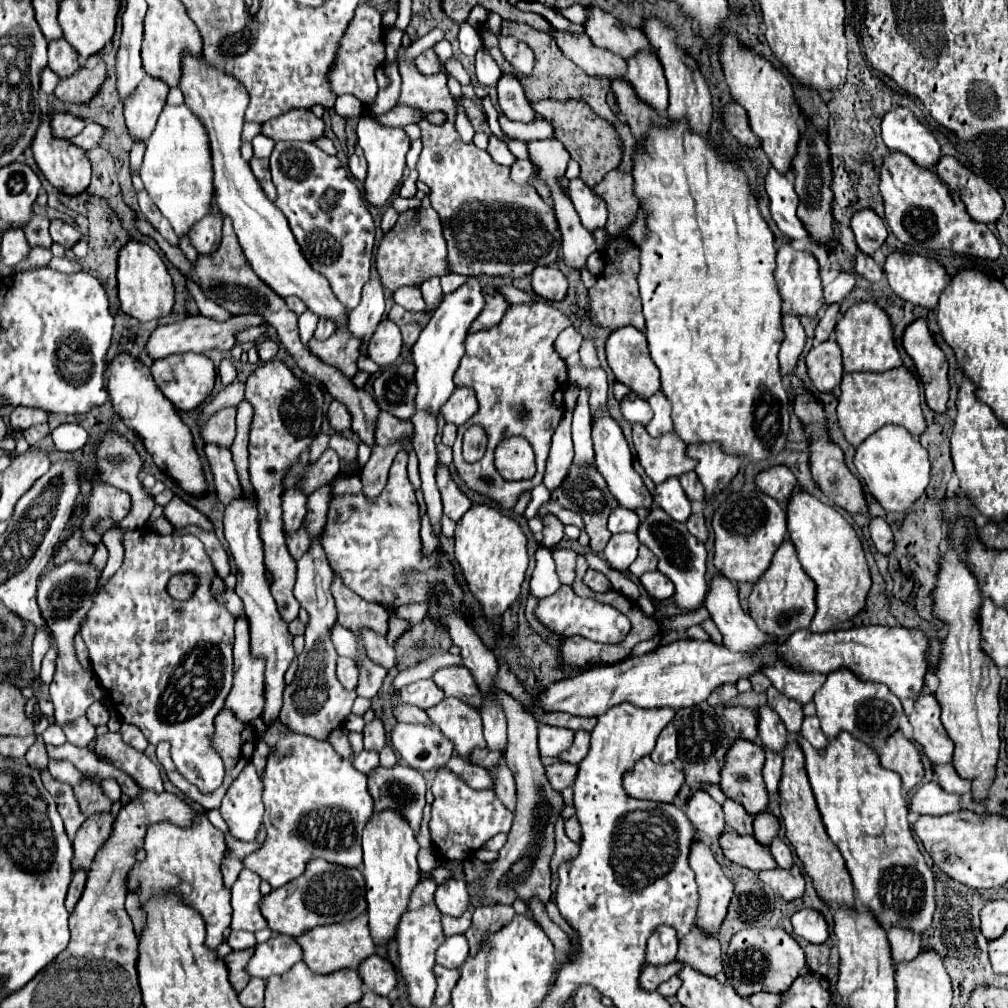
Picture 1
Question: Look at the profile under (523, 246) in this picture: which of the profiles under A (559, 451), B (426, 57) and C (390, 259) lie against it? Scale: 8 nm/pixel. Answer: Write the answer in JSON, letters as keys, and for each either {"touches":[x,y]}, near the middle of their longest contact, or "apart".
{"A":"apart","B":{"touches":[423,72]},"C":{"touches":[442,236]}}

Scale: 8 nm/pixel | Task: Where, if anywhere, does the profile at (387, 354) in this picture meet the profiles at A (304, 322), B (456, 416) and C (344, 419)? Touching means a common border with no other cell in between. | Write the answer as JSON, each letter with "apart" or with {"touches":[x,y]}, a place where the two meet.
{"A":"apart","B":"apart","C":"apart"}

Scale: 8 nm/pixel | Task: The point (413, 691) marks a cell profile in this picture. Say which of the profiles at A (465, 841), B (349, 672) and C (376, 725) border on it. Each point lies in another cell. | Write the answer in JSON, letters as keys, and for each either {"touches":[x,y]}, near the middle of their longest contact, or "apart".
{"A":"apart","B":"apart","C":"apart"}

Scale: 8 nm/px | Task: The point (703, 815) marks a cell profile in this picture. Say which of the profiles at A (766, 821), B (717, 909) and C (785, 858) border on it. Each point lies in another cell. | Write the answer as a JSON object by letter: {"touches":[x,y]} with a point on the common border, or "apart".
{"A":"apart","B":{"touches":[703,839]},"C":"apart"}

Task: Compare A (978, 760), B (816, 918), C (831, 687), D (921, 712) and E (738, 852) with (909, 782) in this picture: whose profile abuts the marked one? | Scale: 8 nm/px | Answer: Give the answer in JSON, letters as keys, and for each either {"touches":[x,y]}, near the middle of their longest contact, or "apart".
{"A":"apart","B":"apart","C":{"touches":[887,738]},"D":{"touches":[917,745]},"E":"apart"}

